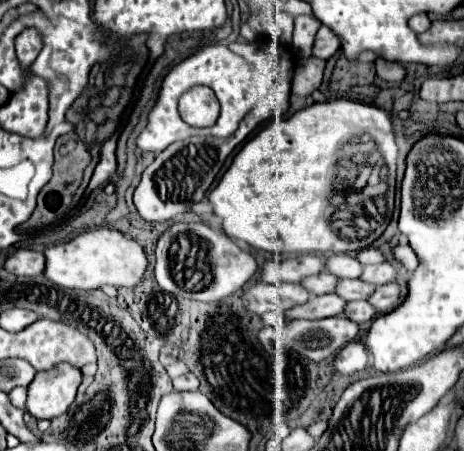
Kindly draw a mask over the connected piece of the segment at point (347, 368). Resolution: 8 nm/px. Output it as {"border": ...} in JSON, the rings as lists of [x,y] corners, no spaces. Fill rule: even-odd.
{"border":[[[351,340],[335,358],[335,370],[341,374],[353,374],[365,370],[369,362],[369,352],[361,340]]]}

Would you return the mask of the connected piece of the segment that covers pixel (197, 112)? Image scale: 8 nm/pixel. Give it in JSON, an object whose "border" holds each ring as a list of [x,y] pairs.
{"border":[[[195,86],[179,100],[179,114],[191,126],[213,126],[219,116],[219,100],[205,90],[205,86]]]}

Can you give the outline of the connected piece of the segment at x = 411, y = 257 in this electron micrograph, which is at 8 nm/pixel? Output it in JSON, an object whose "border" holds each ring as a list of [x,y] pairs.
{"border":[[[397,244],[397,246],[393,248],[393,258],[395,258],[397,262],[401,262],[401,264],[407,268],[409,274],[413,274],[413,270],[415,270],[417,264],[419,264],[419,260],[417,260],[417,256],[415,256],[415,252],[411,250],[409,244]]]}

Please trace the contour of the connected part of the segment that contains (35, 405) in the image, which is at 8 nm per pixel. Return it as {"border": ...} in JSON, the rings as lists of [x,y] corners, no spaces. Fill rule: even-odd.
{"border":[[[55,366],[45,372],[37,372],[35,382],[29,386],[25,410],[37,420],[53,420],[61,416],[81,384],[81,370],[73,366]]]}

